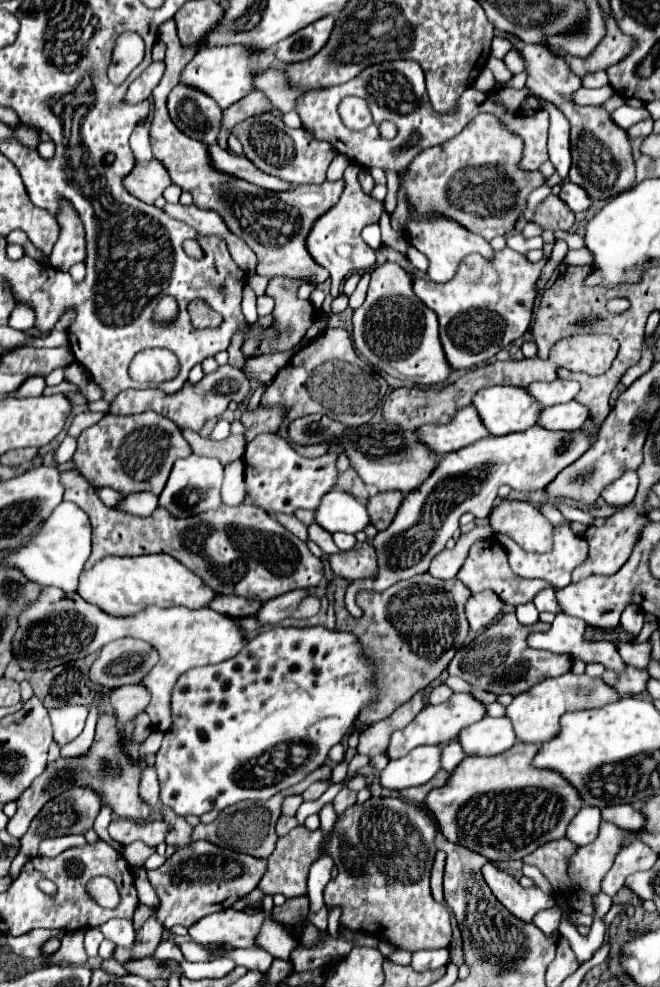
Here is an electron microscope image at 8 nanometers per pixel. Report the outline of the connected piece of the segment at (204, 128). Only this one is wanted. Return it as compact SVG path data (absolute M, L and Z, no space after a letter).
M176 85L168 95L166 107L174 125L184 135L206 145L216 143L222 109L214 103L214 99L196 89Z

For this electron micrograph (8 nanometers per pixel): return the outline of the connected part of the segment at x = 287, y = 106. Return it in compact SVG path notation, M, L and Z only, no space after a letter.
M268 69L268 73L254 75L254 87L264 91L268 95L270 103L274 103L274 109L278 109L282 113L294 111L294 99L298 99L298 95L302 95L302 91L294 91L286 85L286 77L278 69Z

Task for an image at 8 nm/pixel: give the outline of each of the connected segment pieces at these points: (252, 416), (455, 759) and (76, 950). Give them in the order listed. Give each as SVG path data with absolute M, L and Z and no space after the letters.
M258 407L256 411L244 411L242 413L242 423L244 423L244 441L250 443L250 439L262 435L262 433L274 433L278 431L280 423L282 423L282 409L264 409L264 407Z
M452 741L452 743L444 745L444 747L442 747L442 769L452 771L452 769L454 769L454 767L464 759L464 757L466 757L466 755L462 753L460 743Z
M68 931L62 937L62 947L48 957L56 965L84 965L88 959L84 951L84 931Z

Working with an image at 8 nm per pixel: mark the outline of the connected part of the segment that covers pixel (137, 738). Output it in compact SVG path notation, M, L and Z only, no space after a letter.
M138 713L138 717L134 717L134 731L130 739L134 743L142 743L148 735L150 735L150 719L146 717L146 713Z

